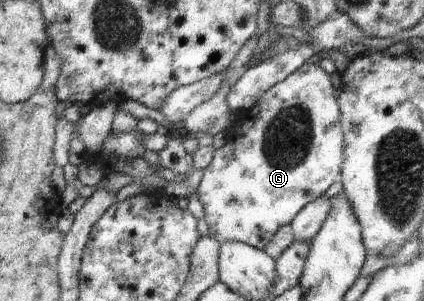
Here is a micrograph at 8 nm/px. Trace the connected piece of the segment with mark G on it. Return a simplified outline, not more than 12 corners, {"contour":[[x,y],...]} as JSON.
{"contour":[[302,64],[236,113],[197,196],[259,250],[341,180],[338,100]]}

